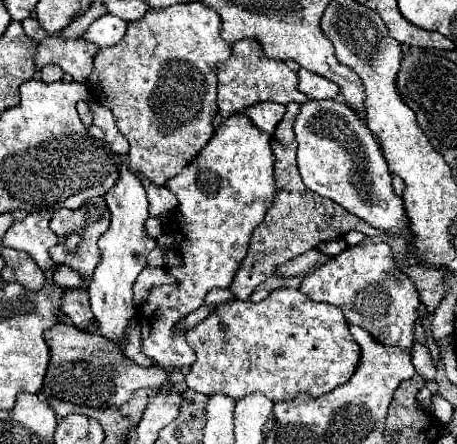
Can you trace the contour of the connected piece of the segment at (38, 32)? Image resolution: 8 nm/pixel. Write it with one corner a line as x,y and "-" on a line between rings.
26,18
26,20
22,22
22,26
24,26
24,32
26,32
32,40
36,40
36,42
40,42
40,40
46,36
46,32
40,28
38,20
34,20
34,18

